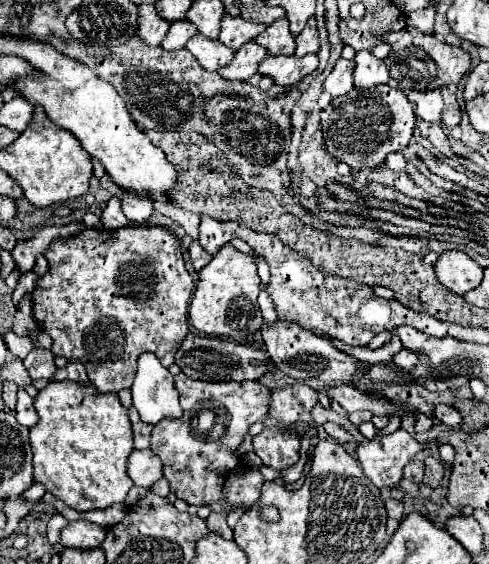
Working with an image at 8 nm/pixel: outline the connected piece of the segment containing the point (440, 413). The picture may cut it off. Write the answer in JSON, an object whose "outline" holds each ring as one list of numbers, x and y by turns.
{"outline":[[438,404,438,406,434,408,434,418,436,418,438,422,448,424,448,426,458,426,458,424,462,422,460,412,458,412,454,406,446,406,446,404]]}

